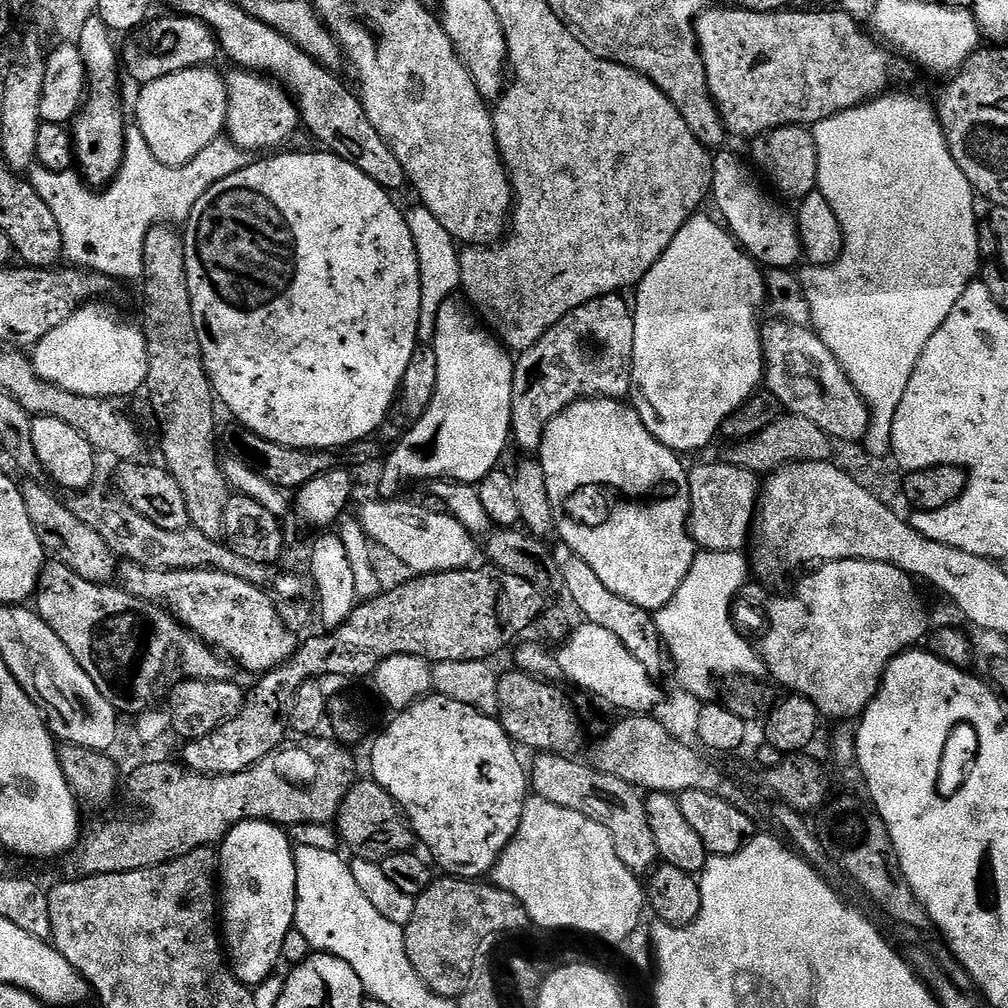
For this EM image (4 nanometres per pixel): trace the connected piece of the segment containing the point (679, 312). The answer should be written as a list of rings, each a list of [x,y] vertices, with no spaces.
[[[717,151],[712,162],[712,190],[710,200],[711,203],[716,203],[716,208],[720,211],[721,218],[728,223],[728,228],[732,231],[733,237],[722,225],[715,224],[710,217],[704,216],[705,214],[693,216],[691,220],[685,222],[682,230],[678,230],[678,234],[674,234],[674,242],[670,242],[670,246],[666,246],[662,258],[658,258],[658,262],[654,262],[654,266],[646,274],[646,278],[642,278],[634,289],[636,300],[634,299],[634,311],[632,314],[634,318],[634,354],[632,355],[632,389],[630,400],[636,409],[636,413],[642,418],[646,430],[650,430],[650,434],[654,438],[658,438],[658,442],[662,442],[671,452],[677,454],[700,452],[712,439],[717,439],[720,436],[720,427],[724,425],[726,418],[730,418],[730,414],[734,414],[742,407],[761,385],[764,384],[764,333],[762,331],[760,312],[756,308],[762,306],[764,308],[768,299],[765,273],[762,270],[760,272],[759,266],[740,249],[740,244],[758,263],[765,264],[764,268],[768,270],[773,268],[792,270],[796,268],[795,264],[798,262],[801,263],[802,260],[800,235],[798,234],[795,215],[791,211],[787,212],[779,204],[778,201],[780,200],[771,191],[768,193],[756,181],[755,174],[734,153],[724,151]]]

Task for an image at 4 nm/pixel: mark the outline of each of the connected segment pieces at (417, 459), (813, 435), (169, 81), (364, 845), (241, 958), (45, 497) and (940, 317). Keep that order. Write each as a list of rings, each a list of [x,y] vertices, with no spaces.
[[[457,294],[451,296],[446,302],[442,302],[442,310],[438,310],[438,318],[436,319],[436,339],[434,347],[438,354],[438,386],[434,390],[434,402],[430,402],[430,406],[426,410],[426,414],[422,414],[420,420],[415,421],[411,425],[412,428],[400,441],[396,444],[396,449],[387,453],[386,459],[383,461],[384,473],[380,476],[380,488],[385,497],[392,498],[397,495],[396,492],[403,484],[408,484],[411,480],[433,481],[456,481],[459,484],[479,485],[480,481],[485,480],[489,474],[497,467],[496,464],[500,460],[500,455],[504,452],[504,447],[510,444],[512,434],[512,383],[514,382],[513,357],[510,355],[509,349],[505,348],[495,335],[482,323],[479,316],[476,315],[471,304],[463,295]]]
[[[782,414],[766,430],[751,436],[748,440],[741,440],[728,446],[723,459],[729,464],[745,468],[757,474],[771,474],[785,464],[805,464],[828,460],[832,452],[833,441],[814,426],[806,418],[798,418],[791,414]]]
[[[205,66],[178,70],[178,74],[166,74],[166,78],[158,78],[139,89],[134,124],[142,130],[150,154],[154,154],[162,166],[186,166],[198,158],[210,142],[221,139],[228,122],[228,86],[225,77],[214,69]]]
[[[365,778],[358,780],[348,791],[339,814],[336,819],[336,832],[341,843],[352,846],[355,859],[375,860],[377,862],[393,856],[399,852],[413,851],[417,843],[415,832],[408,824],[408,819],[400,811],[399,804],[396,804],[386,790],[382,790],[375,780]]]
[[[247,820],[230,830],[230,834],[219,845],[218,848],[218,920],[222,925],[222,944],[226,949],[226,960],[230,965],[233,976],[242,984],[255,986],[260,984],[272,971],[276,964],[281,963],[282,941],[286,934],[293,931],[296,923],[296,854],[294,845],[289,839],[289,833],[281,825],[272,824],[269,820]]]
[[[25,479],[20,484],[22,502],[26,502],[26,511],[30,513],[30,522],[34,522],[34,530],[38,530],[38,542],[42,542],[45,553],[52,552],[59,563],[64,564],[70,570],[74,570],[82,578],[86,578],[95,584],[108,584],[115,581],[118,576],[118,557],[115,552],[102,542],[95,530],[90,530],[86,522],[74,518],[70,514],[67,503],[62,502],[56,496],[51,496],[44,489],[45,485],[39,480]]]
[[[893,91],[891,94],[877,96],[869,100],[867,104],[826,118],[818,122],[811,129],[812,136],[816,139],[818,160],[818,190],[830,202],[830,210],[838,217],[844,235],[844,255],[838,262],[834,262],[825,268],[800,272],[800,284],[804,288],[806,302],[809,303],[812,315],[811,327],[816,337],[834,354],[834,358],[840,363],[844,373],[860,397],[866,402],[870,422],[868,433],[864,436],[862,445],[874,458],[884,460],[892,450],[892,427],[894,426],[894,414],[898,414],[898,402],[902,402],[902,394],[906,394],[906,385],[910,382],[910,374],[914,374],[914,366],[918,365],[918,358],[922,357],[922,350],[926,348],[926,342],[934,338],[938,326],[950,318],[950,310],[962,298],[966,286],[970,286],[977,279],[982,268],[980,262],[980,228],[976,225],[976,200],[977,193],[972,184],[958,170],[958,162],[954,162],[954,154],[950,154],[950,146],[944,137],[944,131],[940,125],[940,118],[936,115],[936,109],[931,103],[927,104],[920,96],[907,96],[904,92]]]

